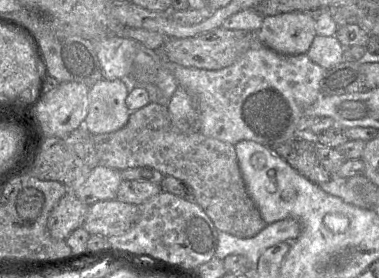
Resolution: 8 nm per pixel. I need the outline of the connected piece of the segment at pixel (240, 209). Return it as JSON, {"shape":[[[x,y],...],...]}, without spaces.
{"shape":[[[151,101],[133,111],[123,128],[93,135],[93,143],[99,165],[119,171],[150,167],[164,176],[173,176],[187,183],[193,189],[195,202],[209,216],[218,231],[246,239],[256,236],[267,225],[247,193],[235,146],[207,137],[201,132],[178,131],[172,124],[165,103]]]}

